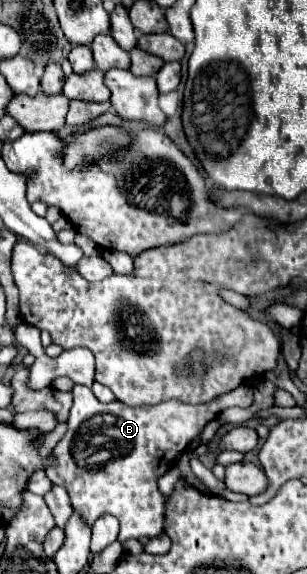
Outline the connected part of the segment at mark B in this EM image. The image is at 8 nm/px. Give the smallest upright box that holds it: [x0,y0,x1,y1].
[45,385,253,543]

